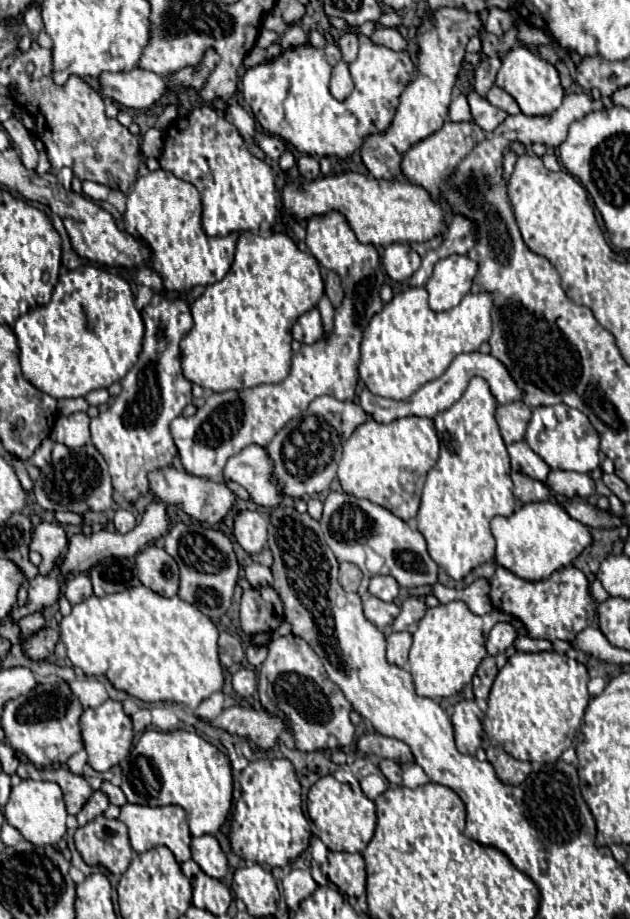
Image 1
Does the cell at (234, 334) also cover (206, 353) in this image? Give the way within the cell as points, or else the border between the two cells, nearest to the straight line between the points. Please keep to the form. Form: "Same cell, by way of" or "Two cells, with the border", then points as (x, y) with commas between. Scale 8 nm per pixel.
Same cell, by way of (214, 345)

